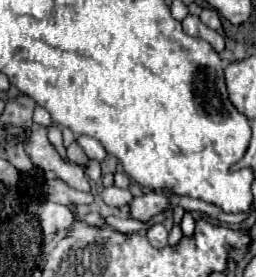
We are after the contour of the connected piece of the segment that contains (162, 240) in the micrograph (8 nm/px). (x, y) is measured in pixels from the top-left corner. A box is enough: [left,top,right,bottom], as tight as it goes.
[148,224,168,248]

